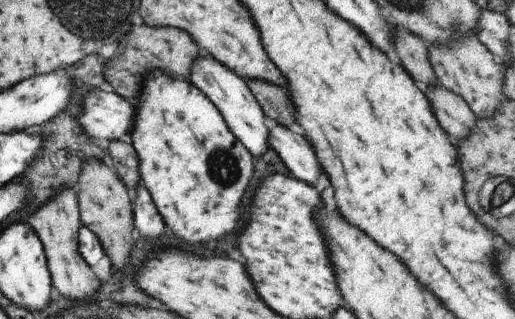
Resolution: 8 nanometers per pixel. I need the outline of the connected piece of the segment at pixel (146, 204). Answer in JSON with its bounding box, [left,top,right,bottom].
[129,181,165,239]

